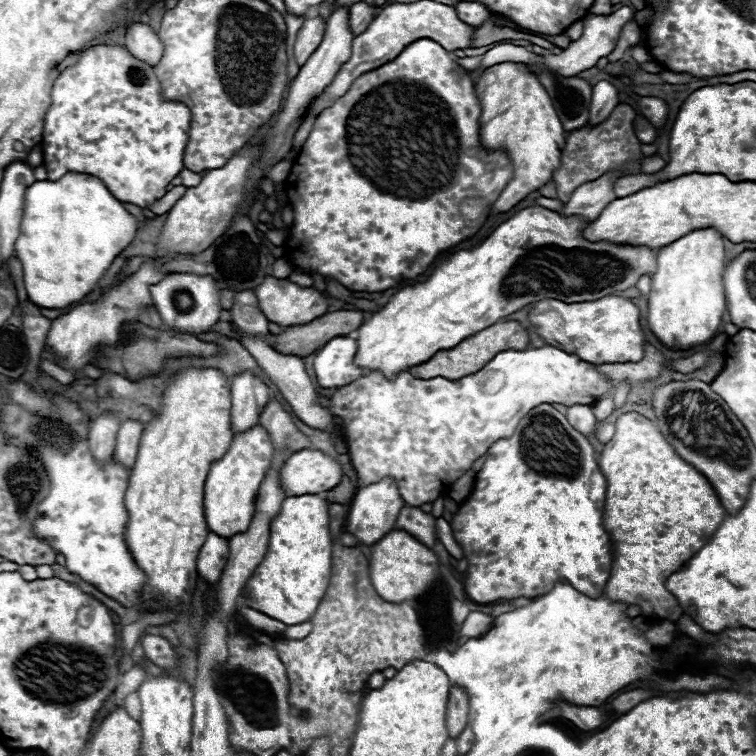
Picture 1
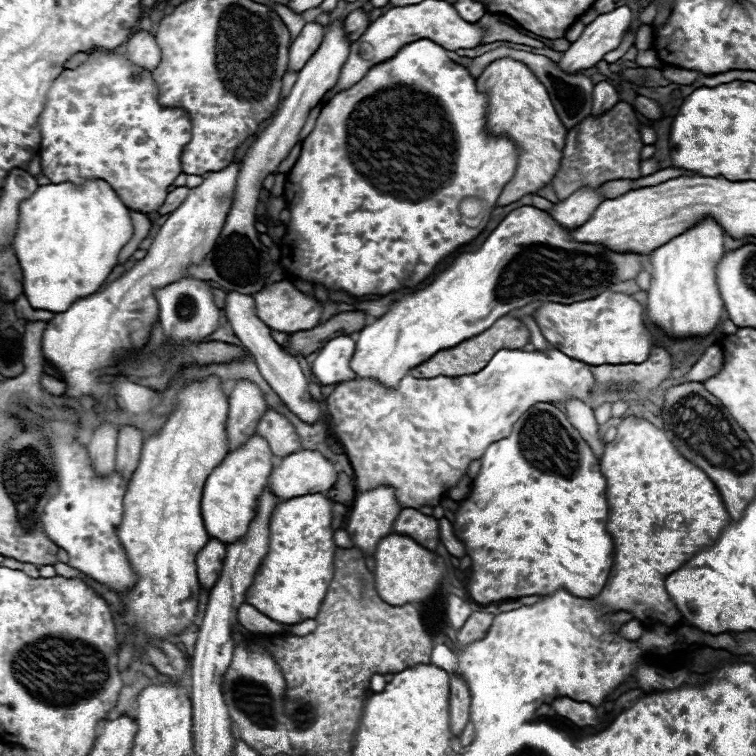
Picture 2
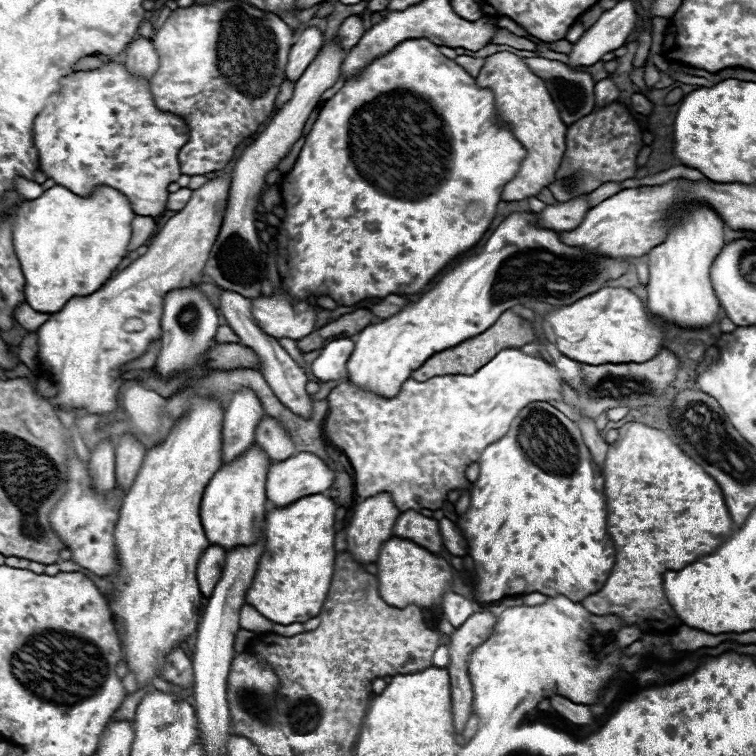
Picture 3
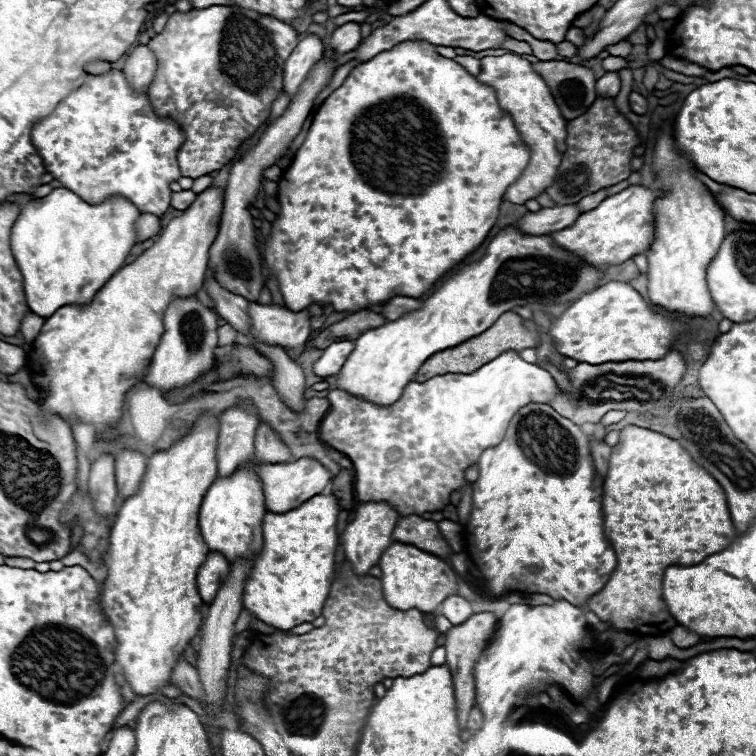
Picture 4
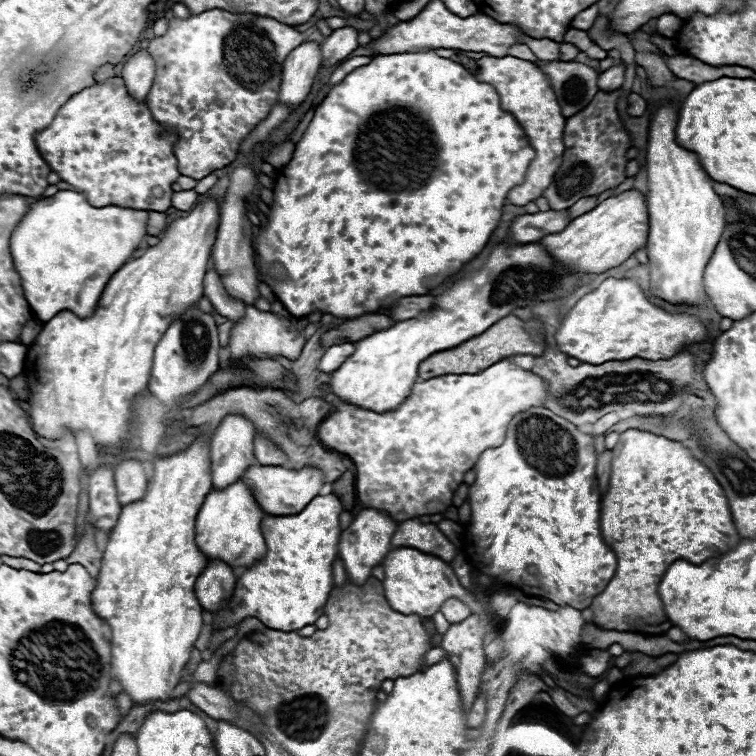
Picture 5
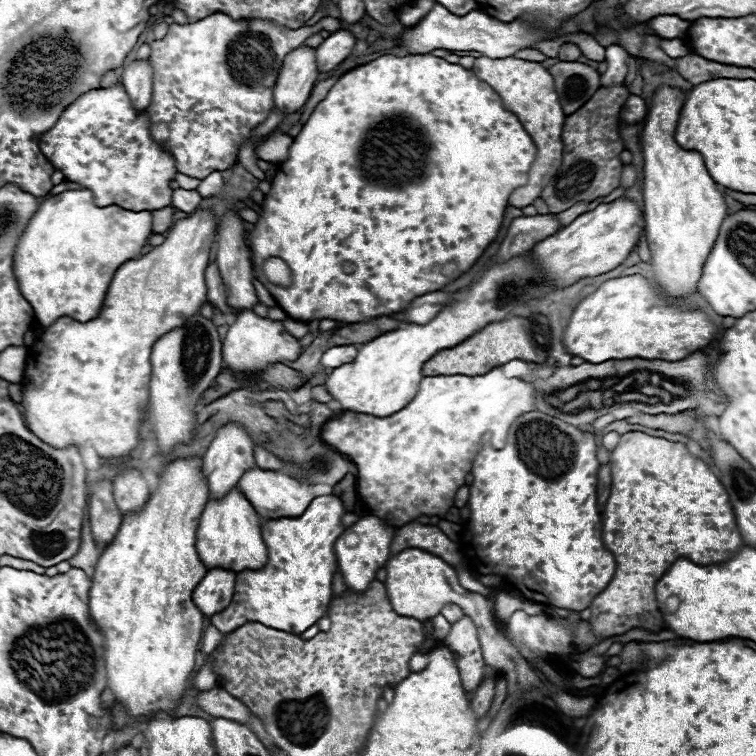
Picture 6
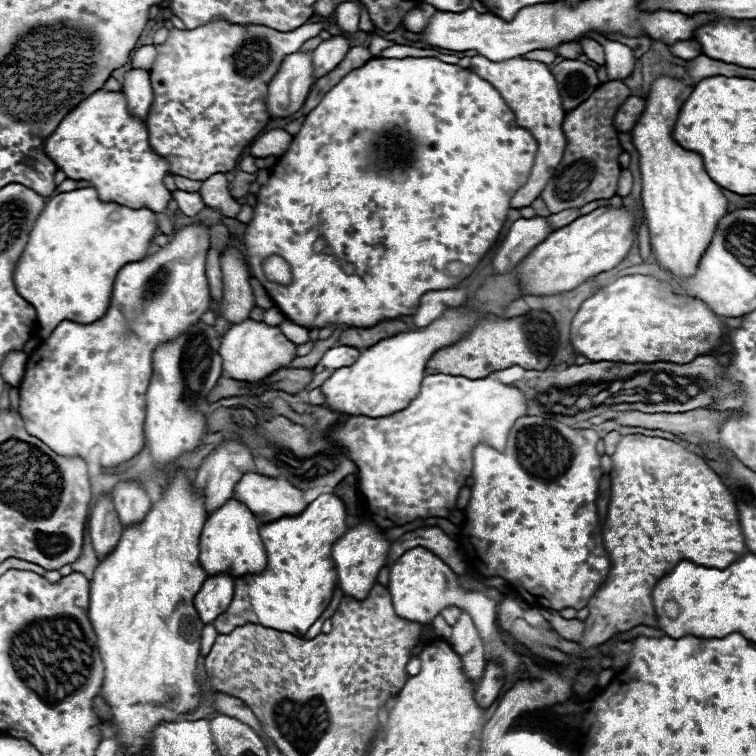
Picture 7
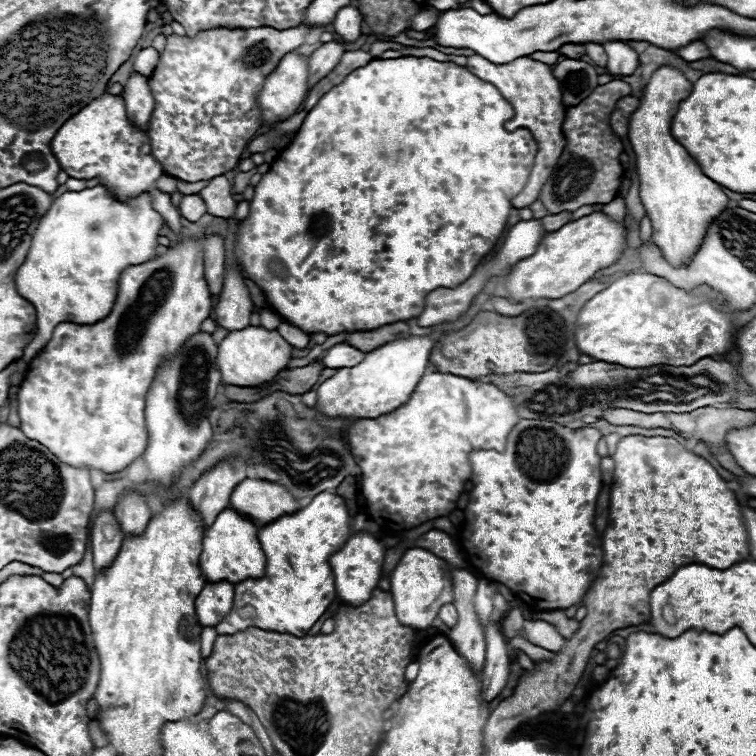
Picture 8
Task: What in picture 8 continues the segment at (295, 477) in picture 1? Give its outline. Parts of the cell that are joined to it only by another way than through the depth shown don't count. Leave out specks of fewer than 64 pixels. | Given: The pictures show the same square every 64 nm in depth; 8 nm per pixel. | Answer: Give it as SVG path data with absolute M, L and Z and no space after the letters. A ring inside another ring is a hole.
M244 478L230 496L230 508L244 512L244 516L252 516L258 526L264 526L282 514L296 512L300 506L282 484Z

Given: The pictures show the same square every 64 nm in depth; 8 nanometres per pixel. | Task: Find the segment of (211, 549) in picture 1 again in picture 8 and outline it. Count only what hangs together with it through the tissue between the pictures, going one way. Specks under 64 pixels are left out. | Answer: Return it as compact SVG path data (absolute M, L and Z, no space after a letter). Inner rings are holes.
M206 582L194 602L198 622L204 628L206 626L214 628L216 624L220 624L220 620L224 620L224 616L228 616L228 612L232 610L232 598L234 598L234 586L230 582L218 582L218 584Z

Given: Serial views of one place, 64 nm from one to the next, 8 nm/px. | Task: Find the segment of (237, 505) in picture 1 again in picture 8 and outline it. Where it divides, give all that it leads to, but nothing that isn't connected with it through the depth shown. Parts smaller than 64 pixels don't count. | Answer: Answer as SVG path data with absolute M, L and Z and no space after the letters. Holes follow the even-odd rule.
M232 508L222 510L214 524L204 532L202 540L202 554L200 554L200 570L206 576L206 582L216 582L216 580L228 580L230 584L238 584L240 580L258 580L264 576L266 568L266 556L262 552L262 546L258 542L258 526L236 514Z

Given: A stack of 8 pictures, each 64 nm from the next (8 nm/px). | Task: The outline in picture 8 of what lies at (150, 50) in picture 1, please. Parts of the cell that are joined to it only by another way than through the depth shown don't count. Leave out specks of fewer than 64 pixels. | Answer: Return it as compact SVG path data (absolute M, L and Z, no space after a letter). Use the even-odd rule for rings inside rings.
M142 74L128 78L128 82L124 84L122 98L124 98L126 114L132 120L132 124L146 132L152 110L154 110L154 98L152 98L150 86L148 86L148 78L144 78Z

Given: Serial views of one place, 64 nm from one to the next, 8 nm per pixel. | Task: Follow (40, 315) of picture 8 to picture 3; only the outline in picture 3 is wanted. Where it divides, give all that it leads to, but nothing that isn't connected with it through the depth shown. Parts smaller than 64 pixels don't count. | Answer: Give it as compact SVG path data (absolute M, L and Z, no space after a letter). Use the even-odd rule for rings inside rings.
M64 186L48 188L40 198L16 208L12 244L26 278L24 294L32 310L58 312L72 296L96 292L118 268L132 238L134 210L124 194L108 186L82 198Z

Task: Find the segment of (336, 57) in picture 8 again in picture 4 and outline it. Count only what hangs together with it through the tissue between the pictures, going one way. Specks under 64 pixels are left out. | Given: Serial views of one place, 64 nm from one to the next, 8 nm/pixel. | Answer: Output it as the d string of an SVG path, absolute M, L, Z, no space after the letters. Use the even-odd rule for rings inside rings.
M348 22L340 28L334 30L334 34L330 36L330 44L328 44L328 52L332 56L340 56L346 52L352 52L356 48L356 44L360 44L360 26L356 22Z

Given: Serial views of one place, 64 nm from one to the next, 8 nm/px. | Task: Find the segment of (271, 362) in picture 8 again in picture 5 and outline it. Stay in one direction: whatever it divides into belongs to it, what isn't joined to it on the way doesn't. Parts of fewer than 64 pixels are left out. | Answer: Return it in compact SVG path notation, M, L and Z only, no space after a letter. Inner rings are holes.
M246 306L244 318L240 318L230 330L228 352L230 352L230 360L234 360L234 362L240 362L248 356L256 356L260 360L264 360L264 356L268 356L272 360L278 356L284 356L288 360L296 360L300 356L304 344L306 344L304 334L296 332L288 318L276 316L272 312L260 312L254 306Z

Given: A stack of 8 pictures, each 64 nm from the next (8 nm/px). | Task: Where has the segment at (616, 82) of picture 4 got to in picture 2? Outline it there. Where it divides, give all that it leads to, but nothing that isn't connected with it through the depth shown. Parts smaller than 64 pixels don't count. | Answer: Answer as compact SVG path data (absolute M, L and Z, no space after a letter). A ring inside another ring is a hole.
M598 82L592 94L592 114L598 116L618 102L618 90L610 82Z

